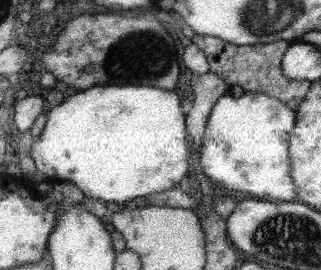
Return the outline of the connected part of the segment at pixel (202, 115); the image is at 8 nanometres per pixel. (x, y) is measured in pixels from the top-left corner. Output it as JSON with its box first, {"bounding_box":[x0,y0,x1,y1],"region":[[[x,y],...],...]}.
{"bounding_box":[187,72,228,154],"region":[[[211,72],[202,75],[192,74],[191,78],[194,100],[187,114],[187,133],[188,140],[192,141],[193,151],[198,154],[210,109],[220,96],[226,95],[228,86]]]}

